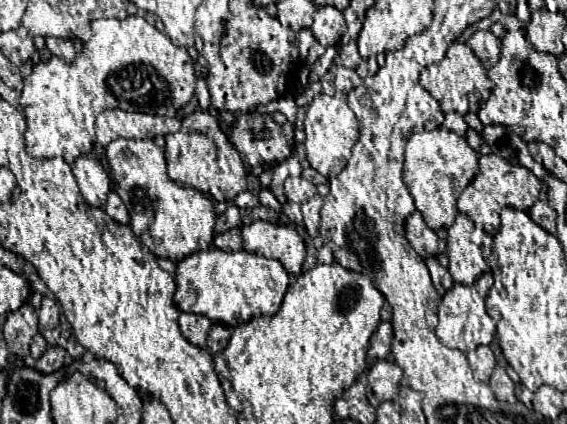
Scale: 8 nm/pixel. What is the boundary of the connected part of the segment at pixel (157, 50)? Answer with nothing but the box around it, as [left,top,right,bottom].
[20,18,194,164]

